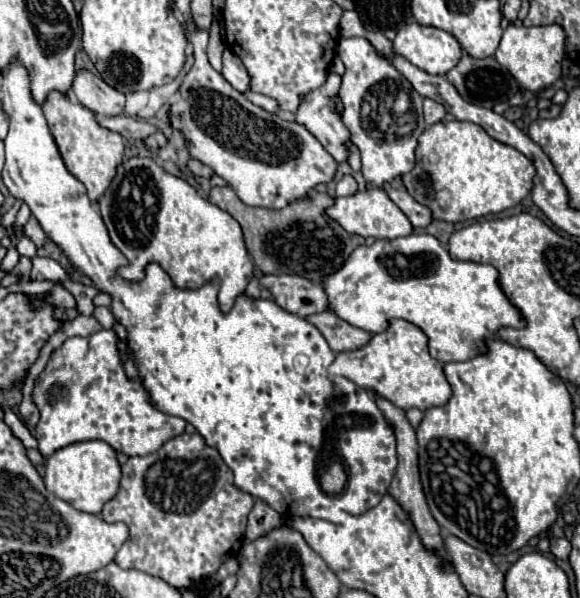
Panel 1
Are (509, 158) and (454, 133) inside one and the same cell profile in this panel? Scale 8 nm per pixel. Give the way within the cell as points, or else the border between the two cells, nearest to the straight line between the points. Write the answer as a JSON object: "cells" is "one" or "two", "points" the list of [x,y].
{"cells":"one","points":[[478,161],[466,137]]}

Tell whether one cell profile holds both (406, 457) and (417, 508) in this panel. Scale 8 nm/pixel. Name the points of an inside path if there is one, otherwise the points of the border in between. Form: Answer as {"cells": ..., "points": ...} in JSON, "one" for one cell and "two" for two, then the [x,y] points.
{"cells":"one","points":[[416,493]]}

